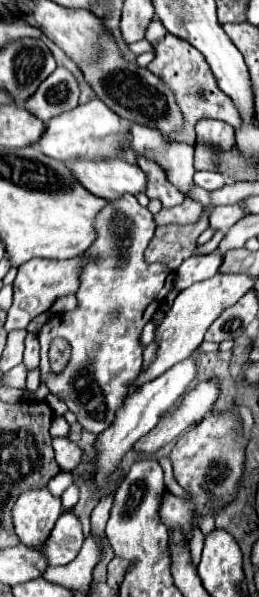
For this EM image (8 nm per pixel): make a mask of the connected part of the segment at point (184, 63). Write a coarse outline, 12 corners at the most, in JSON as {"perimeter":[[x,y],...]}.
{"perimeter":[[173,34],[147,68],[173,92],[183,128],[169,142],[195,144],[201,118],[239,128],[205,56]]}

